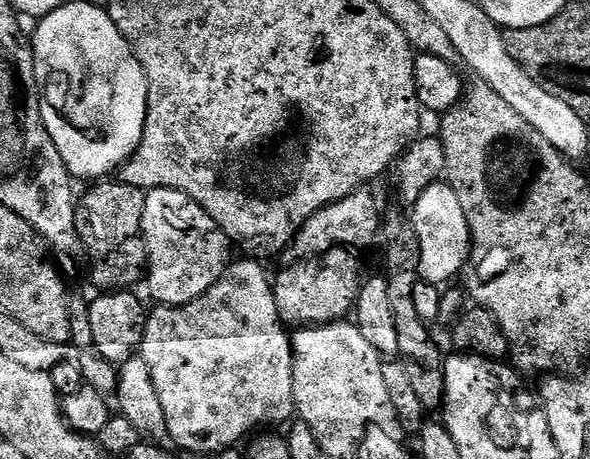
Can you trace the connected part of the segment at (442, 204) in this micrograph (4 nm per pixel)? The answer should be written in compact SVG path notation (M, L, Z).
M438 182L423 190L419 202L412 205L411 212L411 223L419 238L420 279L427 284L445 286L452 276L460 277L469 262L471 237L463 206L459 206L459 198L455 198L455 190L448 183Z

